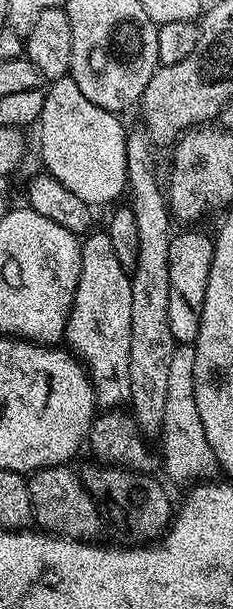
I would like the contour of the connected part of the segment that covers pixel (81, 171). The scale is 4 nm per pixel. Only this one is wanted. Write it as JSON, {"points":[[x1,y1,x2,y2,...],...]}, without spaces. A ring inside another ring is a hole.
{"points":[[71,74,52,81,46,89,37,123,44,169,91,206,107,204,123,196,128,187,127,130,120,120,116,113,95,106]]}

